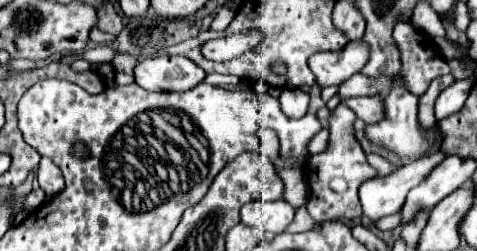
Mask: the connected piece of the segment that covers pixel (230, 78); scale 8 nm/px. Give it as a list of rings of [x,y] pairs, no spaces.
[[[207,75],[205,77],[205,83],[211,83],[211,85],[217,85],[217,87],[233,87],[237,85],[241,79],[235,77],[235,75]]]

